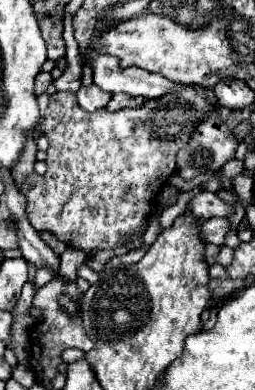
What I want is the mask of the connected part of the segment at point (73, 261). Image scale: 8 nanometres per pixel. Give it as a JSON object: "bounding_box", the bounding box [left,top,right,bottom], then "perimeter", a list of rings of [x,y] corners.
{"bounding_box":[60,247,86,281],"perimeter":[[[68,247],[68,249],[62,253],[60,259],[62,259],[62,273],[64,273],[64,277],[68,277],[70,281],[74,281],[74,279],[76,279],[76,269],[78,269],[78,265],[82,265],[82,263],[86,261],[86,253]]]}

